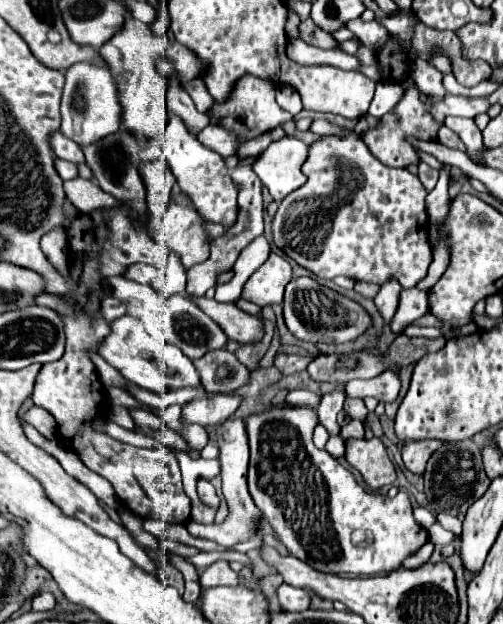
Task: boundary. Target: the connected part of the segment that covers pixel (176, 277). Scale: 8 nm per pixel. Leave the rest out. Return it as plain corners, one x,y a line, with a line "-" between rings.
170,252
166,268
160,270
160,274
162,276
154,284
158,294
168,298
168,296
174,296
178,292
184,292
184,288
186,288
186,272
182,270
182,266
178,264
178,258
172,252

